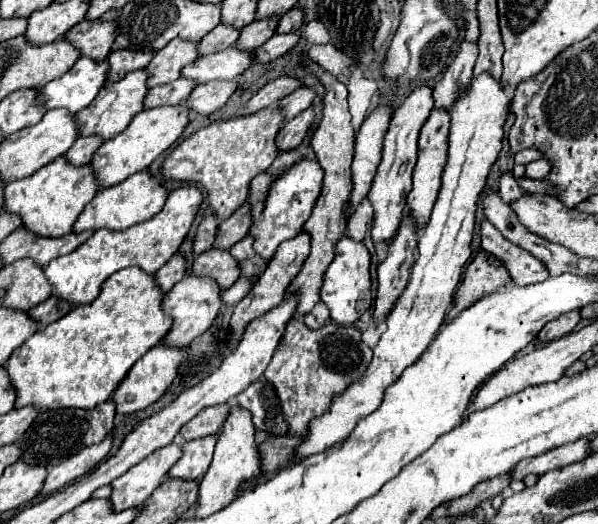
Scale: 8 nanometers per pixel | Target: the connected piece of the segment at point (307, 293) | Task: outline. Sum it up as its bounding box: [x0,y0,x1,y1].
[286,59,354,317]

